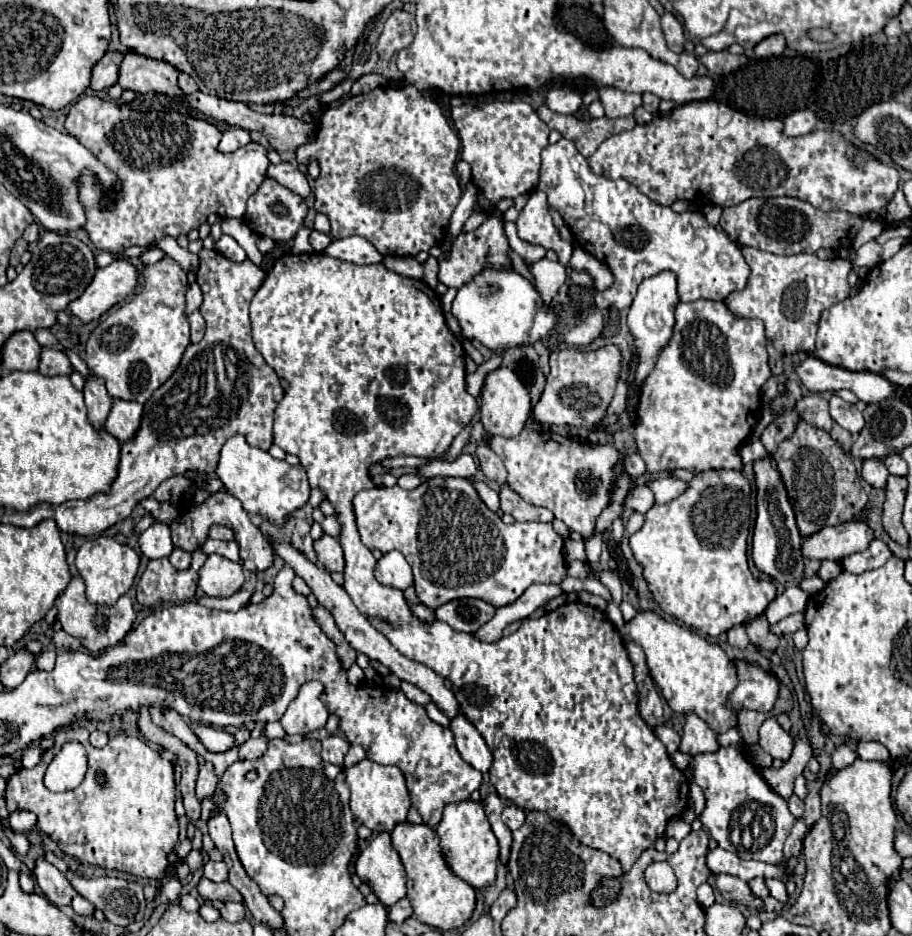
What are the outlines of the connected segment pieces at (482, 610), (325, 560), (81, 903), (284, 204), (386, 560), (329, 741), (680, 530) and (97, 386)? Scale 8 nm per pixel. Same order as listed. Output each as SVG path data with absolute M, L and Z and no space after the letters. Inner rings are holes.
M476 598L452 600L434 610L436 618L448 622L454 630L468 632L468 634L472 634L480 626L484 626L492 618L494 612L496 612L494 606L490 606L484 600L476 600Z
M322 536L314 542L314 550L318 554L318 560L324 564L328 572L342 572L344 570L344 554L340 548L340 542L332 536Z
M76 895L73 898L71 907L77 914L82 916L91 916L95 911L93 904L80 895Z
M266 178L262 182L262 186L258 188L258 192L250 196L248 208L246 208L246 214L244 214L242 220L258 236L268 236L274 242L286 242L286 240L290 240L290 238L296 236L298 228L304 224L306 212L308 212L308 206L306 206L306 202L304 202L302 196L298 196L292 190L284 188L276 180Z
M392 550L392 552L384 554L378 560L378 564L376 564L376 580L380 584L396 588L396 590L406 590L408 586L414 584L412 568L398 550Z
M328 736L322 740L322 760L328 764L336 764L342 766L342 760L348 752L350 744L342 738L342 736Z
M706 470L698 472L688 488L668 504L654 504L644 514L644 526L630 536L630 548L636 562L644 568L644 578L660 608L694 628L706 638L716 638L732 626L740 626L760 616L776 596L770 580L756 580L746 560L746 538L750 532L752 500L750 480L740 470Z
M94 374L86 380L84 400L86 400L86 406L88 406L88 422L96 430L104 428L104 422L106 422L110 408L112 408L112 398L108 396L104 382L100 378L96 378Z

